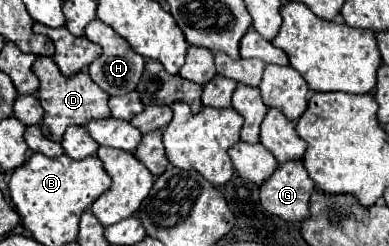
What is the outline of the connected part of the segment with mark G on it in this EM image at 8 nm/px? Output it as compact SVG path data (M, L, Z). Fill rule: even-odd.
M301 159L277 165L275 175L261 185L261 205L291 223L299 223L309 215L309 195L315 189Z

